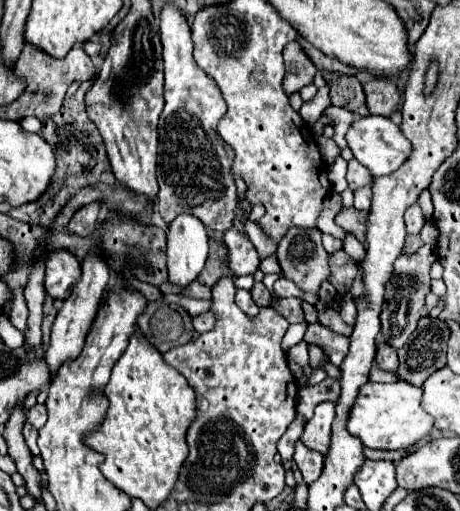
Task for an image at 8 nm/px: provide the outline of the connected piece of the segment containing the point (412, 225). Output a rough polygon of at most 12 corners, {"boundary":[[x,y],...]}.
{"boundary":[[411,205],[405,213],[409,235],[419,235],[425,223],[419,205]]}

